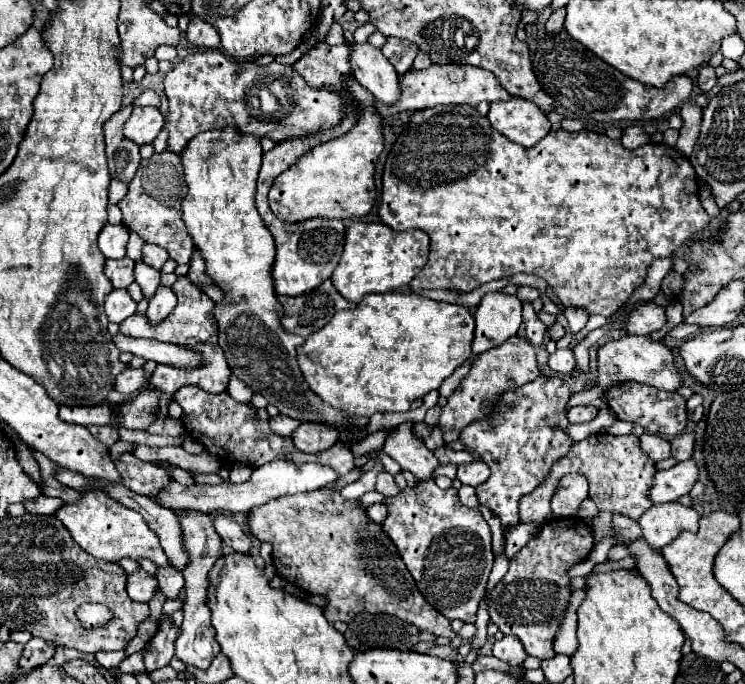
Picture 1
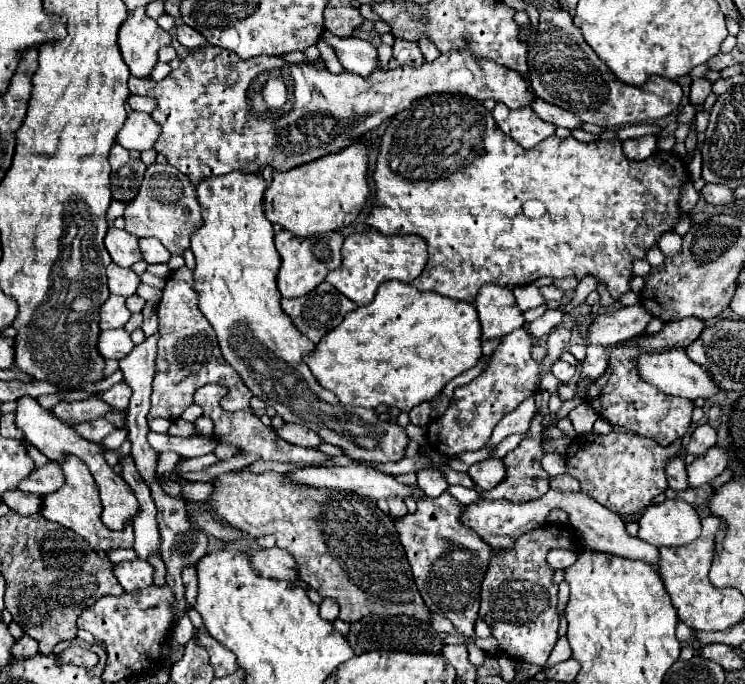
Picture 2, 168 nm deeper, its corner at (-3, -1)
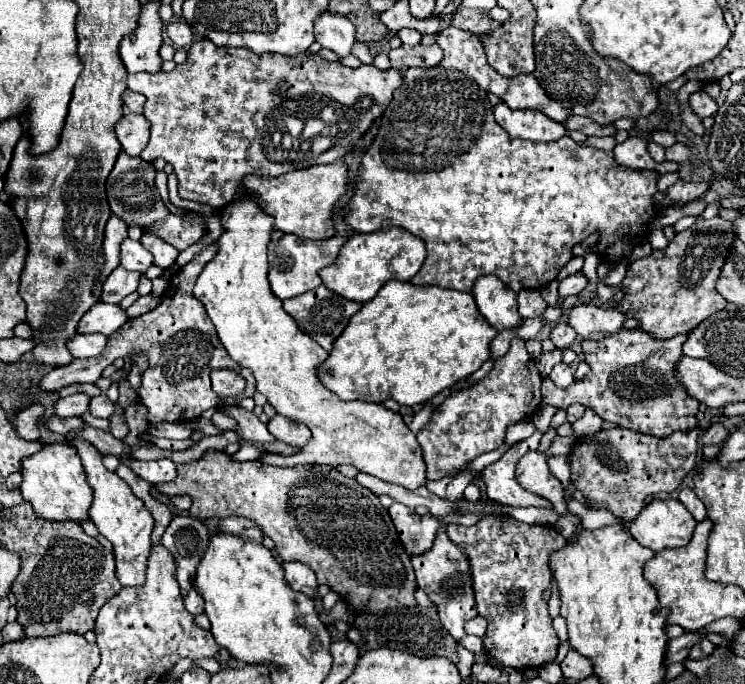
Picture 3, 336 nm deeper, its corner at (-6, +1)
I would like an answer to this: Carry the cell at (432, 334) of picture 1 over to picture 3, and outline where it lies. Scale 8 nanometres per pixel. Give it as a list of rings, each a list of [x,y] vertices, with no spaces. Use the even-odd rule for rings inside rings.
[[[388,280],[370,302],[362,304],[360,312],[350,318],[350,324],[334,340],[332,352],[318,368],[318,378],[342,400],[384,402],[394,398],[402,406],[416,406],[476,372],[490,358],[490,342],[494,336],[494,328],[478,312],[472,294]]]

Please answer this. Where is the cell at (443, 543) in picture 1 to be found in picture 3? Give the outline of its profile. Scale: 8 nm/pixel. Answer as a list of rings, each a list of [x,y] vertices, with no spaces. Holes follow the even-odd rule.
[[[446,524],[438,528],[430,550],[426,550],[424,554],[414,554],[412,566],[416,570],[418,588],[422,588],[428,594],[428,598],[434,602],[434,606],[440,614],[442,626],[456,640],[462,640],[466,636],[464,624],[468,620],[476,618],[478,610],[476,610],[476,600],[474,600],[472,576],[470,576],[470,560],[468,560],[466,552],[446,536]]]

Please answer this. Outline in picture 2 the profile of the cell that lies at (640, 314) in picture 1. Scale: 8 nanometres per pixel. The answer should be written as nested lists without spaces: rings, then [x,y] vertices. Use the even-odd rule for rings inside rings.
[[[641,304],[615,308],[595,318],[595,322],[589,326],[587,340],[589,344],[599,346],[613,346],[615,342],[631,340],[647,328],[651,318],[653,316],[647,314],[647,310]]]

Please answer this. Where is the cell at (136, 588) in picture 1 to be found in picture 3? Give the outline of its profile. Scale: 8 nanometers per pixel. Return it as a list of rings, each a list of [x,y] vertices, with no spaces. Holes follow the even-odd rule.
[[[66,440],[66,442],[74,444],[74,448],[78,450],[78,456],[82,458],[82,466],[86,470],[90,486],[94,488],[94,502],[90,506],[90,518],[98,526],[100,534],[106,536],[114,544],[116,576],[120,584],[142,586],[146,580],[148,556],[152,552],[152,544],[150,544],[150,532],[154,528],[152,514],[144,508],[144,502],[134,496],[128,482],[124,482],[118,474],[104,468],[102,454],[90,442],[86,440]]]

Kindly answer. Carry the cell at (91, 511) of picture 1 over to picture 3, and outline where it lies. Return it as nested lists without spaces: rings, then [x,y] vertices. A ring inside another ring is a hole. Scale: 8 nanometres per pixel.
[[[66,442],[56,444],[44,444],[42,452],[30,456],[28,460],[22,460],[22,484],[20,492],[24,500],[28,500],[36,512],[38,518],[50,520],[50,522],[68,522],[74,520],[78,524],[90,522],[88,510],[92,504],[92,488],[86,480],[86,472],[82,468],[80,456],[76,454],[76,448]]]

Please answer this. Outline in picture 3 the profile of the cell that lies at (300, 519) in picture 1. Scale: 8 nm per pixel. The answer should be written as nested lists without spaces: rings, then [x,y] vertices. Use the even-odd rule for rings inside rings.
[[[206,452],[200,460],[186,466],[178,466],[178,478],[168,484],[160,484],[158,490],[170,496],[188,494],[192,498],[190,514],[198,520],[206,520],[212,516],[242,516],[254,520],[260,530],[274,540],[274,550],[284,562],[300,560],[308,564],[316,572],[318,584],[326,584],[334,592],[338,592],[344,602],[348,602],[354,614],[378,612],[400,606],[418,606],[414,598],[418,590],[414,568],[410,564],[410,556],[406,554],[398,538],[392,518],[388,516],[388,510],[380,504],[378,496],[360,486],[356,480],[336,472],[332,466],[276,468],[262,466],[258,462],[234,462],[224,452]]]

